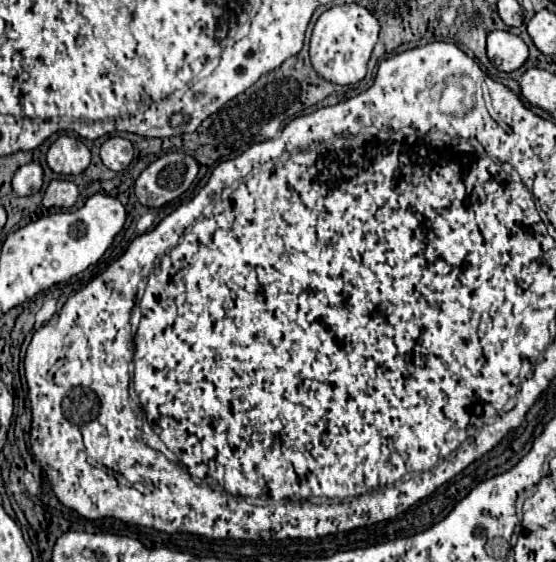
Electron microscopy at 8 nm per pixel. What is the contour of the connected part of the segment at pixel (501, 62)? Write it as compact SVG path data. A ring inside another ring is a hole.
M493 31L487 37L487 57L499 71L511 73L527 61L529 47L511 31Z

